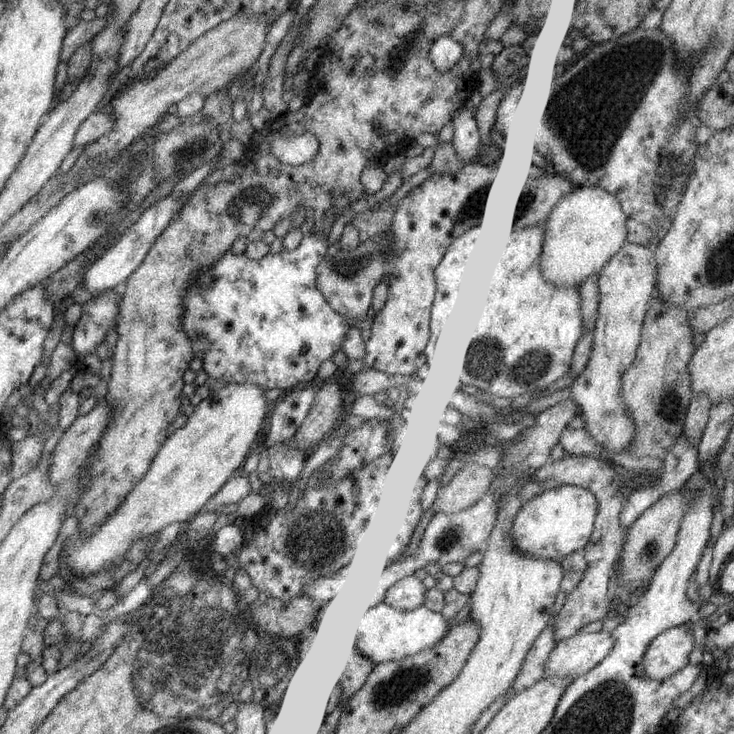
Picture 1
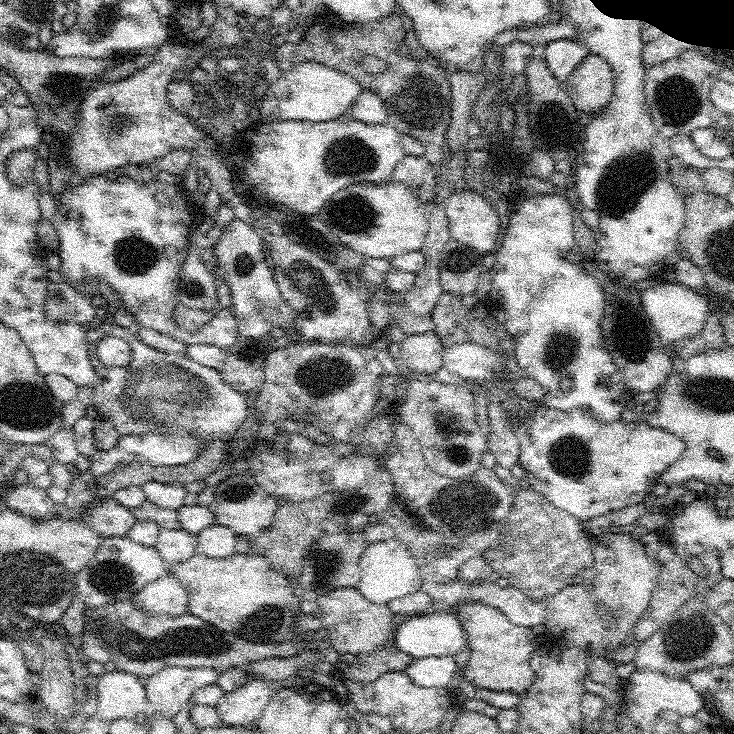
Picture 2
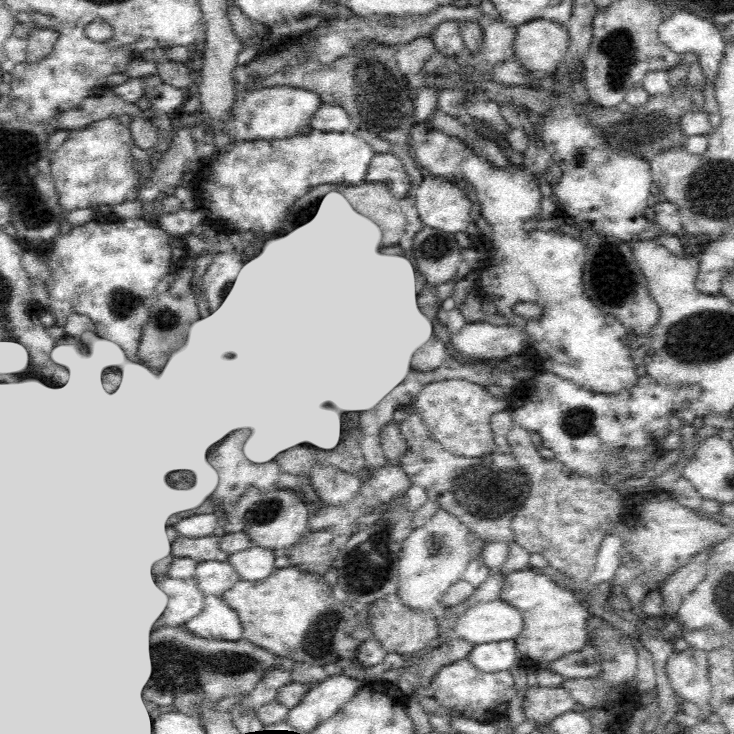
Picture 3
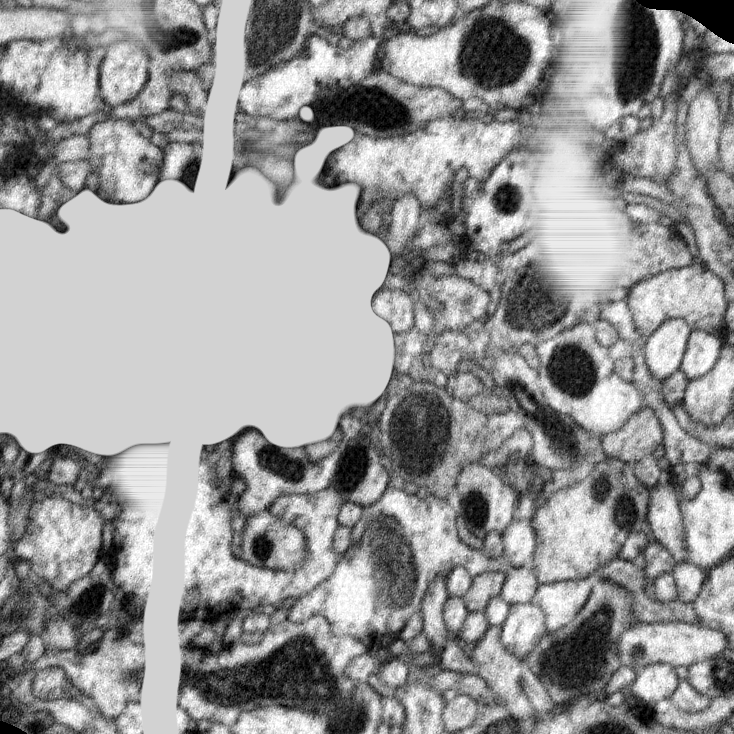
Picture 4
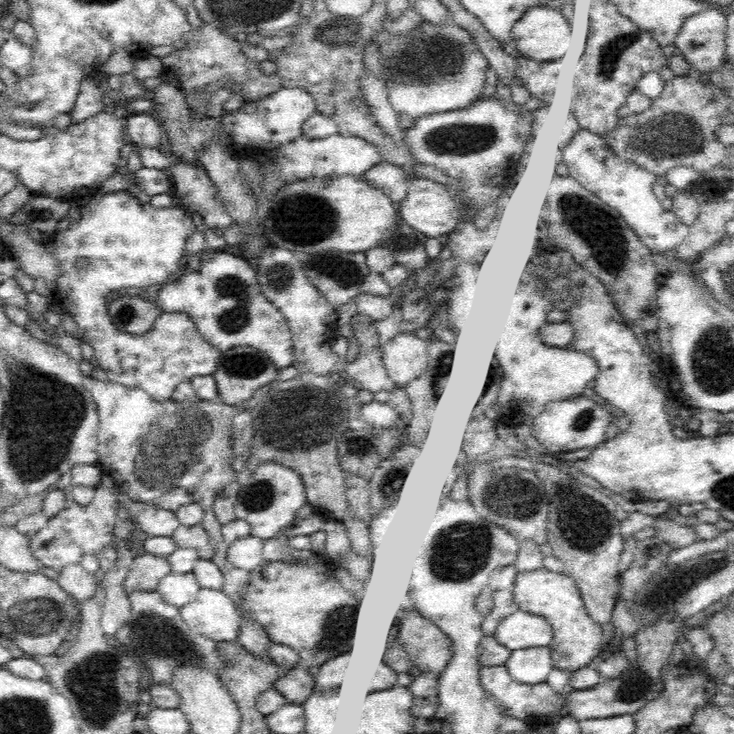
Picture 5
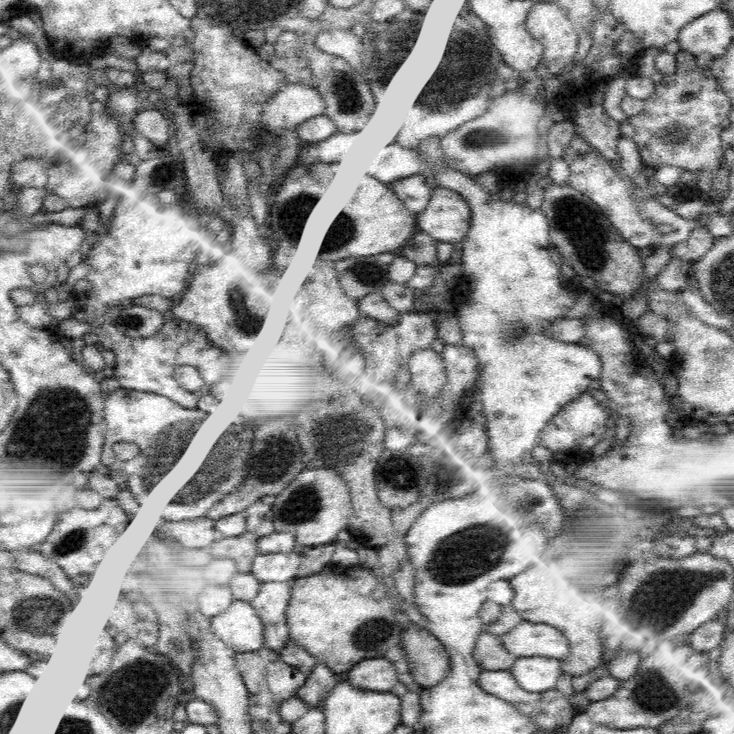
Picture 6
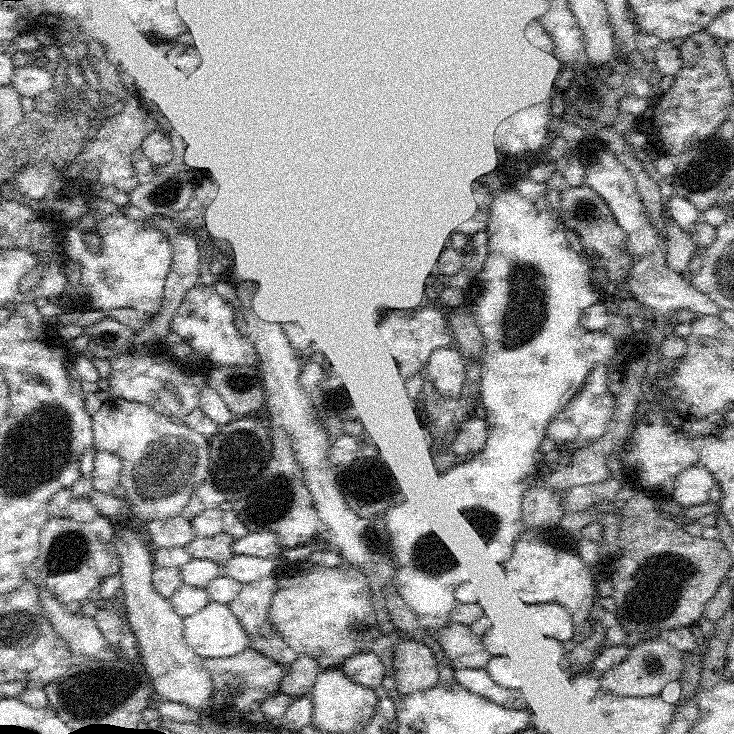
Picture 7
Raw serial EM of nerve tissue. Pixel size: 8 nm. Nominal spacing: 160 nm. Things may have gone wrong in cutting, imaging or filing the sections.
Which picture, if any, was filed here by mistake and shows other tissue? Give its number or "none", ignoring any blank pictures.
1

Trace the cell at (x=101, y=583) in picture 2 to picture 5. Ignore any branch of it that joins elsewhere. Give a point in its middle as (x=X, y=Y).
(x=178, y=590)

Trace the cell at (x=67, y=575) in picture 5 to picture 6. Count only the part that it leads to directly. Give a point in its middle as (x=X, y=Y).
(x=120, y=612)

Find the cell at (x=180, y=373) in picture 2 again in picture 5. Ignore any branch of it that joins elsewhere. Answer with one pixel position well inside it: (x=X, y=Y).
(x=146, y=448)

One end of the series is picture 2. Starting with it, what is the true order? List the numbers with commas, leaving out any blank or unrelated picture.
2, 3, 4, 5, 6, 7

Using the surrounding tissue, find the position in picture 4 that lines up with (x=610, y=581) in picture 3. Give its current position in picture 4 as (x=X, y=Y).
(x=674, y=227)

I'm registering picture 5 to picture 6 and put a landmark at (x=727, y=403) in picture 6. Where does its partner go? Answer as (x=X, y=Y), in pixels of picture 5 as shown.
(x=726, y=402)

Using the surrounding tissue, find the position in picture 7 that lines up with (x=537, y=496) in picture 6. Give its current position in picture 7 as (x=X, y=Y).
(x=539, y=485)

